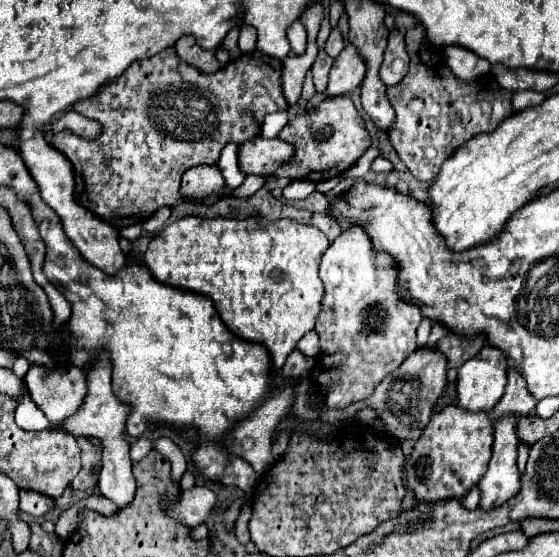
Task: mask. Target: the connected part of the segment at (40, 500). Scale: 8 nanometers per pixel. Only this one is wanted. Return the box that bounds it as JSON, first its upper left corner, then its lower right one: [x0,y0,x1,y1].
[19,492,55,518]

